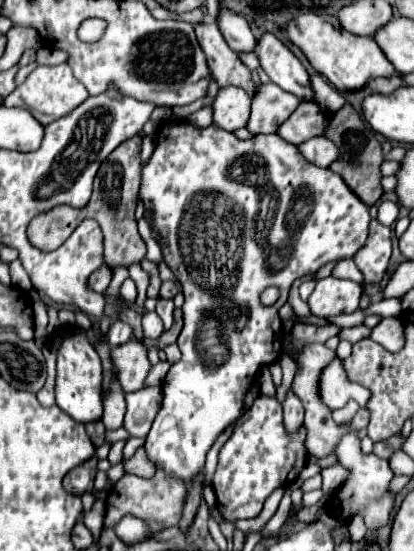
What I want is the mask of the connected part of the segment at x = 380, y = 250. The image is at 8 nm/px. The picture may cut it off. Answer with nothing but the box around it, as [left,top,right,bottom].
[354,220,392,286]

